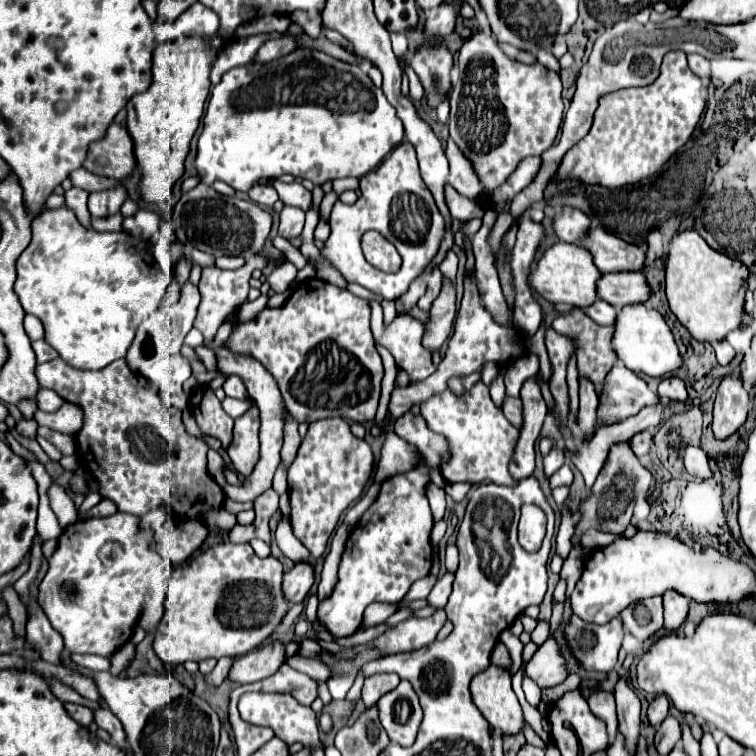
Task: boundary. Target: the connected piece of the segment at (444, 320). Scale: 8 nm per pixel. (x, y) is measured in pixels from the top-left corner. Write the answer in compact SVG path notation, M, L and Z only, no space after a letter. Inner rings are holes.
M447 278L443 280L441 294L433 302L429 314L431 314L431 320L425 324L427 326L427 334L425 334L425 342L423 344L431 352L435 352L437 348L441 348L441 344L451 334L453 320L455 320L455 288L451 286L451 282Z

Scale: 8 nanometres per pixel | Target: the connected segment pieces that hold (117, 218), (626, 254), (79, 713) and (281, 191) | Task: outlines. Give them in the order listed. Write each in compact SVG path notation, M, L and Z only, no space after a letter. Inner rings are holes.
M113 214L113 216L107 216L107 218L93 218L91 216L91 228L97 230L97 232L121 230L121 222L123 222L121 214Z
M593 226L585 238L581 238L581 246L593 254L593 264L601 272L639 272L645 262L645 252L633 244L615 238L601 226Z
M82 705L76 706L77 708L65 708L65 710L69 712L69 716L71 716L75 722L79 722L81 726L89 726L89 724L93 722L93 710Z
M279 180L273 182L277 194L279 194L279 200L285 204L285 206L295 206L295 208L301 208L301 210L309 210L311 206L311 192L299 184L299 182L291 182L291 184L283 184Z

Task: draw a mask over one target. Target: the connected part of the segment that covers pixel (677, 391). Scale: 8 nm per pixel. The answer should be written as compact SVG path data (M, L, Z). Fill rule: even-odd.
M677 376L661 380L661 384L659 384L659 396L669 398L669 400L685 400L685 398L687 398L685 388L683 388L683 382L679 382Z

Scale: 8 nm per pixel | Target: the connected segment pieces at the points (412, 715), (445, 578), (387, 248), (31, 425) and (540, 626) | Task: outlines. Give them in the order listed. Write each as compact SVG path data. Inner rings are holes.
M407 680L377 700L381 726L387 730L391 742L411 746L415 742L423 712L419 698Z
M451 572L443 574L443 576L437 580L437 584L433 586L431 594L427 596L427 604L429 604L429 606L435 606L435 608L443 608L443 606L447 604L447 600L449 600L451 584L453 584L453 574L451 574Z
M367 232L361 240L363 246L363 254L367 258L367 262L383 272L397 272L401 266L401 256L397 254L395 246L383 238L377 232Z
M21 418L19 422L17 422L17 432L21 434L21 436L29 436L29 438L35 438L37 436L37 422L35 420L27 420L27 418Z
M544 621L538 622L535 630L531 633L531 640L541 646L549 638L550 624Z

